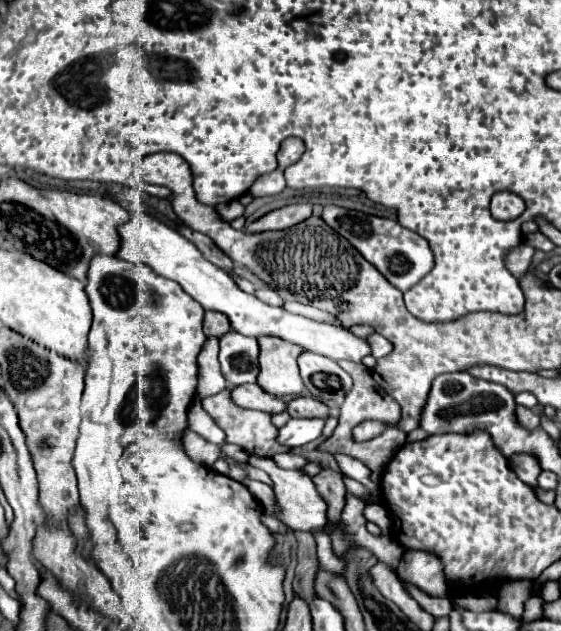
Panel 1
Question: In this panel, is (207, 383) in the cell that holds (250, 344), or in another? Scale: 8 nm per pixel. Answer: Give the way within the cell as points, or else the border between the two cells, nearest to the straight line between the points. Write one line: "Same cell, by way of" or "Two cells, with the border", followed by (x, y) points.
Two cells, with the border (220, 339), (220, 366), (223, 377), (226, 379), (226, 382), (229, 384), (229, 387)

